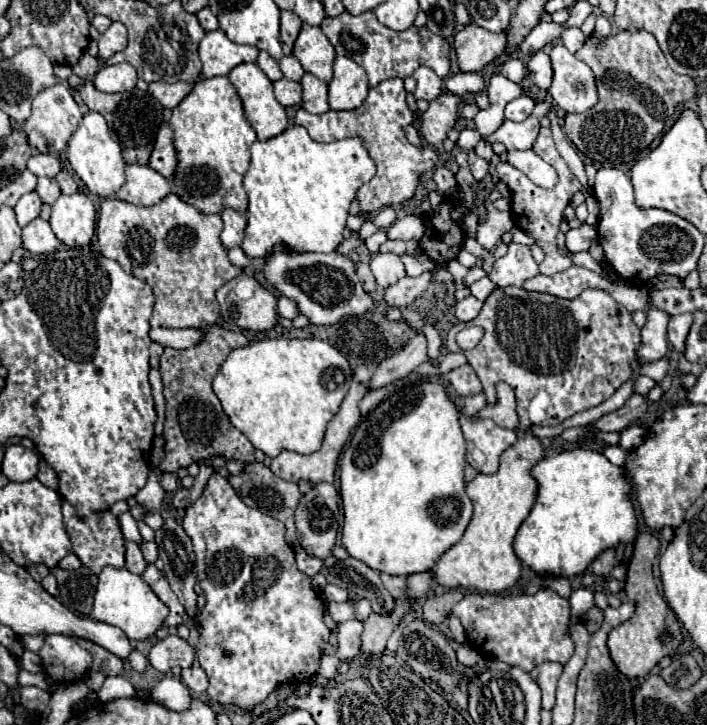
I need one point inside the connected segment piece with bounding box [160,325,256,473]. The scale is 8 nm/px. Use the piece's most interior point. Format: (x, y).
(188, 374)

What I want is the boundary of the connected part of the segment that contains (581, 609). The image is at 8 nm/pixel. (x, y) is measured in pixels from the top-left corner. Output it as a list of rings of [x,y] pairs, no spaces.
[[[584,587],[572,592],[568,600],[571,607],[570,623],[572,625],[579,622],[581,618],[571,617],[581,617],[594,606],[594,594]]]

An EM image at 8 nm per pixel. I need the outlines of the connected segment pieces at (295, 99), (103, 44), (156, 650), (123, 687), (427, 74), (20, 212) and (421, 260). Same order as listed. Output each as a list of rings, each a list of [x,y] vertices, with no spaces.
[[[280,79],[274,83],[274,95],[280,105],[292,107],[292,105],[302,105],[302,85],[298,81],[290,79]]]
[[[112,23],[102,37],[98,39],[100,45],[100,57],[108,59],[118,51],[124,51],[128,45],[128,29],[122,23]]]
[[[168,635],[152,647],[148,659],[158,671],[170,671],[174,665],[190,667],[194,663],[194,647],[178,635]]]
[[[122,675],[106,677],[102,689],[96,691],[96,693],[98,693],[98,699],[102,703],[108,703],[108,701],[114,701],[114,699],[120,699],[120,697],[134,697],[136,695],[132,683]]]
[[[418,67],[414,71],[414,79],[418,81],[418,87],[414,91],[416,99],[434,101],[440,95],[440,91],[442,91],[442,79],[430,67]]]
[[[34,191],[28,193],[28,195],[24,195],[24,197],[16,203],[16,207],[14,207],[18,225],[20,225],[20,227],[26,227],[32,219],[36,219],[36,217],[40,215],[40,209],[42,209],[42,201],[40,201],[40,197],[38,197]]]
[[[404,253],[404,255],[400,255],[400,261],[404,261],[404,269],[406,269],[408,277],[418,277],[424,271],[436,271],[436,269],[440,269],[440,265],[436,265],[424,253],[416,255],[416,257]]]

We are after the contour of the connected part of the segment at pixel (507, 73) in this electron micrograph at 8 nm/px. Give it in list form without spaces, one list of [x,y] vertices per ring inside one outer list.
[[[510,57],[510,59],[500,67],[500,73],[502,73],[504,77],[508,77],[510,81],[514,81],[514,83],[522,83],[522,79],[526,77],[524,63],[522,63],[518,57]]]

